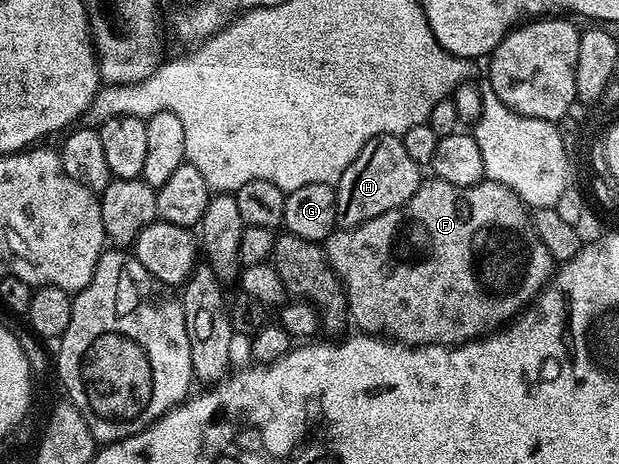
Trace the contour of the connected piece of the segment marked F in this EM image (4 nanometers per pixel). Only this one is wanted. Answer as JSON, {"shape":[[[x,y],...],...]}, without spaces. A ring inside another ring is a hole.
{"shape":[[[435,177],[425,178],[414,193],[414,197],[410,197],[410,201],[357,227],[333,231],[323,244],[323,249],[328,255],[328,264],[336,270],[336,276],[344,284],[344,296],[348,298],[348,314],[351,322],[353,324],[356,322],[361,332],[387,337],[409,347],[429,347],[431,343],[459,345],[503,328],[535,300],[547,287],[549,279],[554,274],[554,260],[532,228],[529,208],[514,192],[506,189],[506,185],[491,181],[475,183],[472,187],[459,187]]]}

